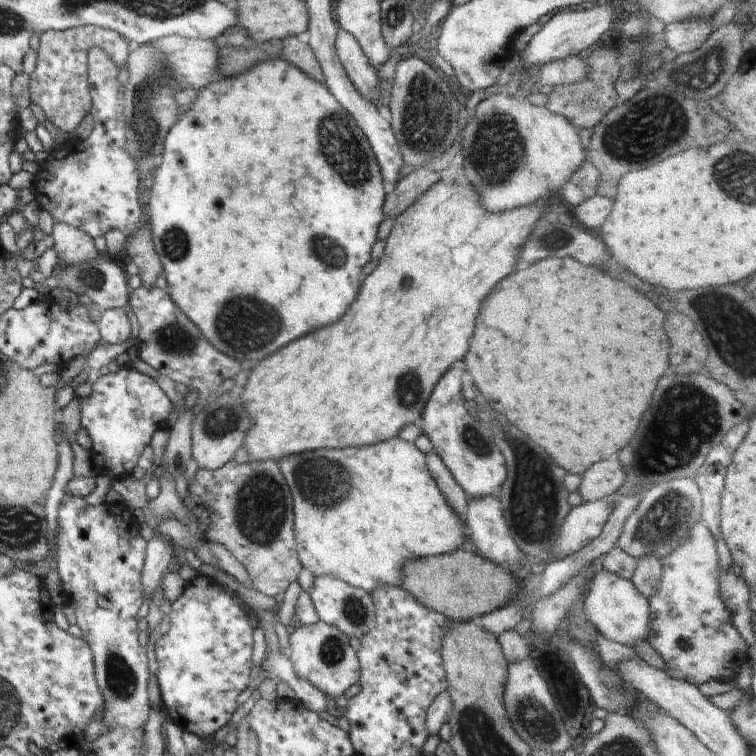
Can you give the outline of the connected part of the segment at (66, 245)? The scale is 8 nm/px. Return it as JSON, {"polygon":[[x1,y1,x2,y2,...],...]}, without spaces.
{"polygon":[[55,223,51,235,60,264,76,265,100,258,100,253,94,247,94,241,85,232,68,223]]}

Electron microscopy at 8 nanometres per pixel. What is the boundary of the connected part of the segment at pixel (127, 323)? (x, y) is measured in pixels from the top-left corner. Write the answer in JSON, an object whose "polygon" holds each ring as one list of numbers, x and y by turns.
{"polygon":[[110,309,97,322,102,339,112,344,126,342,134,335,134,322,128,309]]}

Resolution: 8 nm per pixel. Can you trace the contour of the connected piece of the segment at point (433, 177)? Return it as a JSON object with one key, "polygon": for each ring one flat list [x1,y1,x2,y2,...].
{"polygon":[[420,167,409,173,402,179,398,179,394,184,394,191,390,192,385,198,383,204,383,214,386,217,397,217,401,212,404,212,411,204,414,204,432,185,442,180,440,175,431,168]]}

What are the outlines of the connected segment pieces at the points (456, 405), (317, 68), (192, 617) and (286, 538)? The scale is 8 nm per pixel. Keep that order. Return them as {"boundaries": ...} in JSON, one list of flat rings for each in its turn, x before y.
{"boundaries":[[[463,365,451,367,442,378,436,383,431,397,428,399,420,420,418,422,421,432,426,434,433,444,433,451,442,459,442,462,452,473,454,480,462,487,462,490,470,497,488,497,498,493,507,477,506,460,502,453,495,446,492,440,491,428,484,419,467,404,467,400,462,396,462,386,466,382]],[[290,35,281,39,281,56,303,70,310,78,324,83,324,75,315,52,305,37]],[[198,575,192,582,187,584,184,592,171,602,172,611,169,613,170,616,170,628,168,632,164,635,158,635,158,640,155,643,155,654,158,661,157,670,157,684,159,686,159,693,162,697,163,710,169,713,168,718,170,718,175,724,180,726,180,728,186,732,191,732,196,734,201,739,208,734,218,733,219,730,228,722,232,714,236,711,238,705,236,704,236,698,240,692,245,690,248,685,251,684,250,672,252,672,252,648,253,648,253,638,252,634,254,628,250,626,248,620,246,619,246,614,244,614,245,604,239,605,233,595,226,594,224,589,216,580,210,577]],[[232,460,214,470,198,468,196,476,189,482,188,496,182,500,183,505,196,518,202,537,206,541,221,543,228,549,245,566,258,591,266,596,278,596,284,594,290,584,297,580,302,564,293,531,292,493,288,490,286,480,275,460,243,463]]]}

